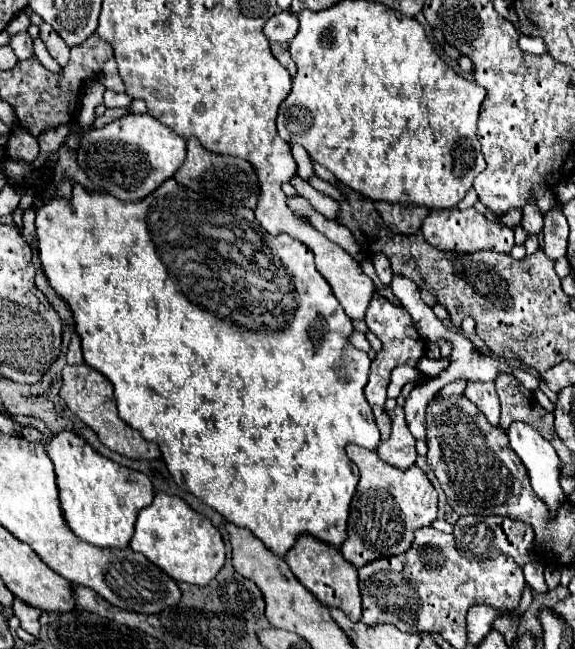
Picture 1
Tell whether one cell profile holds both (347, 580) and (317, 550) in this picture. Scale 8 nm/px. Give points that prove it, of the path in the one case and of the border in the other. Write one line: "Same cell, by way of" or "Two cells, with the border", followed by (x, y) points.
Same cell, by way of (328, 566)

